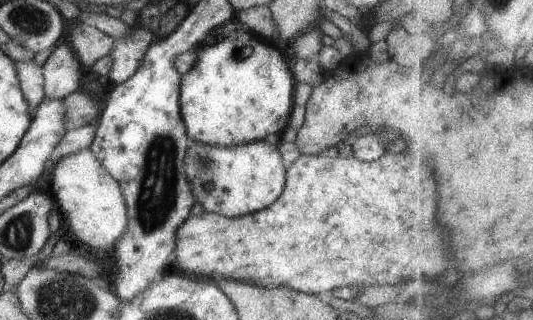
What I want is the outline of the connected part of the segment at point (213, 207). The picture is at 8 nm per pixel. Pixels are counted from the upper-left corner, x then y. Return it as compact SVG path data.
M267 139L228 147L192 142L185 153L184 171L194 199L203 205L204 210L217 212L223 216L233 216L233 218L259 212L259 210L271 206L281 196L286 179L287 164L282 159L278 146L279 142L271 144Z

